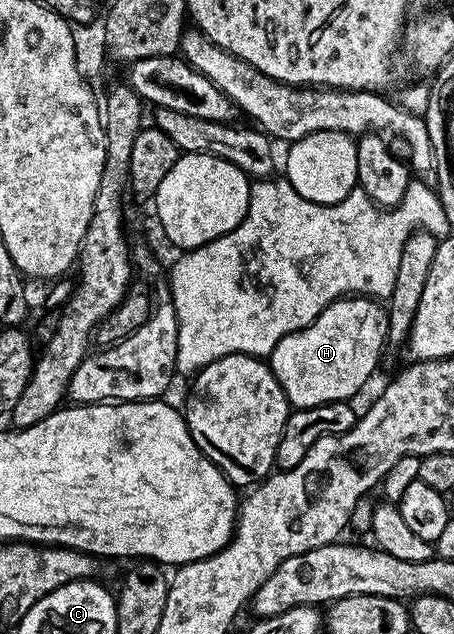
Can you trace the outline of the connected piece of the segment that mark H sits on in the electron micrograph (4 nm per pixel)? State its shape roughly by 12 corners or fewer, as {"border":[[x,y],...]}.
{"border":[[333,300],[276,342],[291,409],[354,395],[387,347],[388,312]]}

